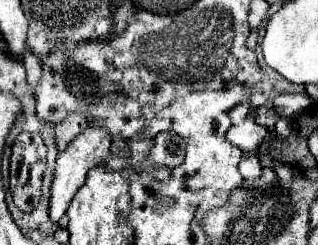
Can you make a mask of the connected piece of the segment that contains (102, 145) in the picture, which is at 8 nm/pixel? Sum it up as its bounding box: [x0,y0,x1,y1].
[50,127,110,221]

